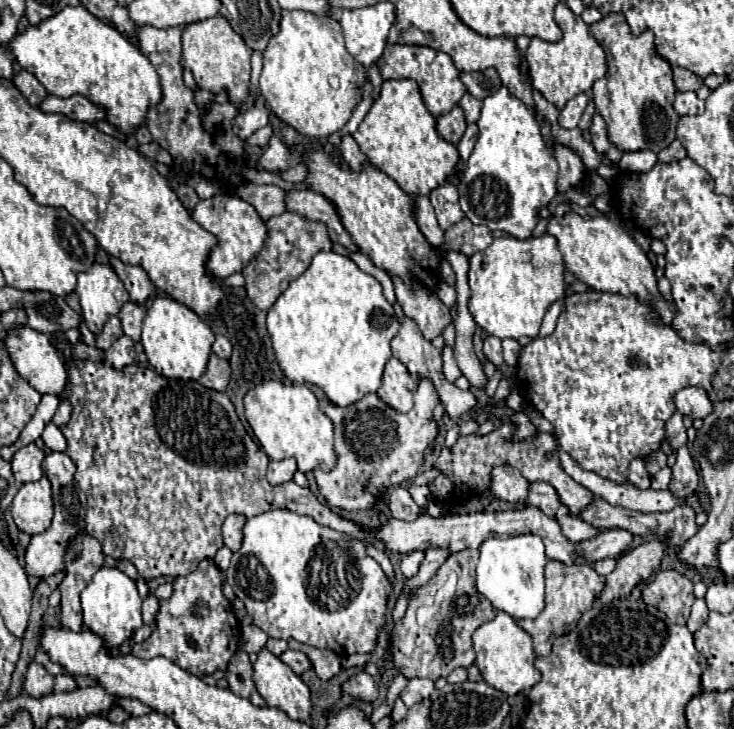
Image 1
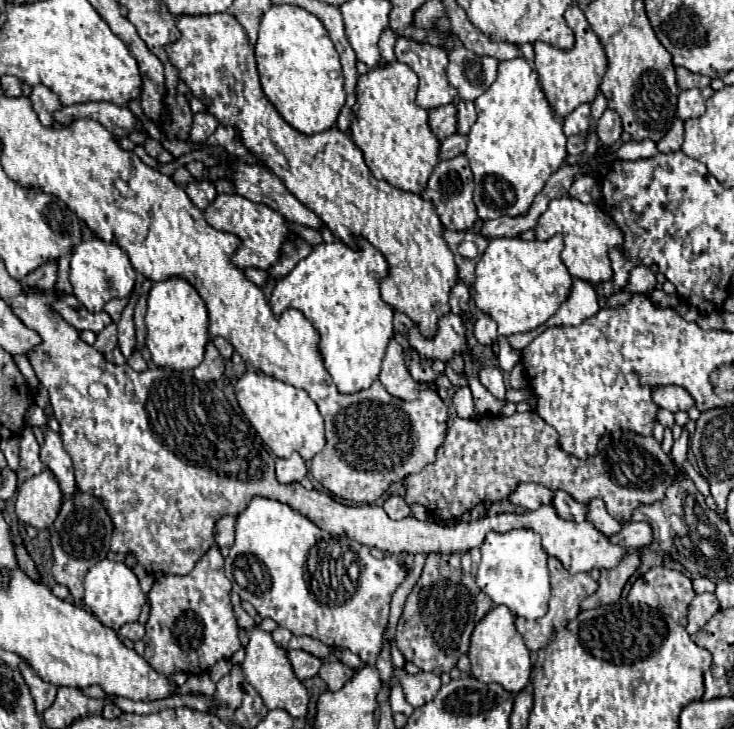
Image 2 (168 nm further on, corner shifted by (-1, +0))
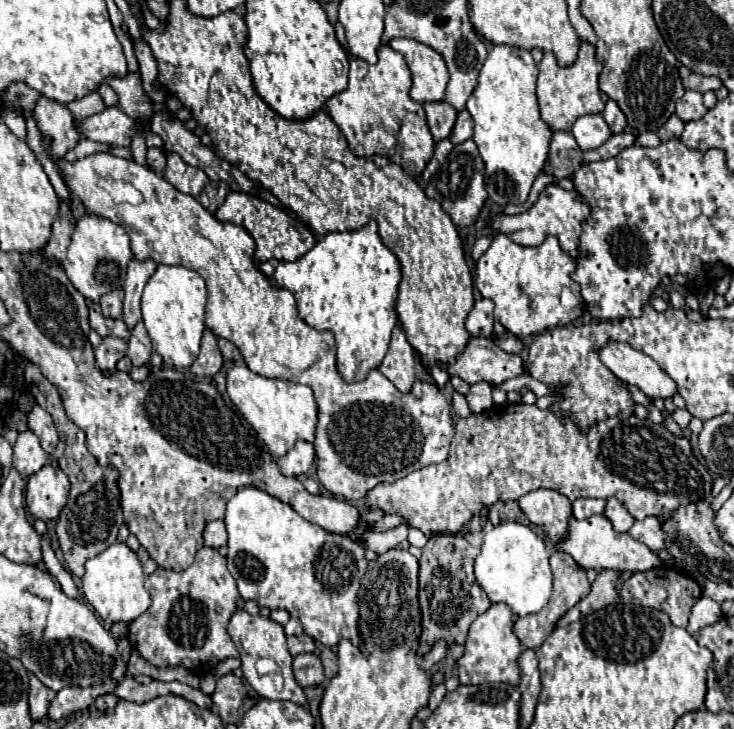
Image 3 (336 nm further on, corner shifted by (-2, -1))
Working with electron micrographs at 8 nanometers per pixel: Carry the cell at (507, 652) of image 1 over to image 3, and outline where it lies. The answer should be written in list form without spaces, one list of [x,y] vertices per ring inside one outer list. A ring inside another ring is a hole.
[[[506,603],[492,605],[484,615],[480,615],[468,631],[466,637],[466,651],[456,661],[456,671],[460,685],[478,685],[478,683],[520,683],[520,667],[518,667],[518,655],[522,653],[522,645],[518,637],[512,631],[514,619],[512,611]]]

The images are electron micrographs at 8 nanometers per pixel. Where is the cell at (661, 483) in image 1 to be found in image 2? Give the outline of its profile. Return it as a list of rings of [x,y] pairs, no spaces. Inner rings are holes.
[[[683,428],[683,434],[679,440],[675,440],[673,444],[673,450],[671,450],[671,456],[673,456],[673,462],[677,466],[681,466],[685,460],[687,460],[687,448],[689,448],[689,432]]]

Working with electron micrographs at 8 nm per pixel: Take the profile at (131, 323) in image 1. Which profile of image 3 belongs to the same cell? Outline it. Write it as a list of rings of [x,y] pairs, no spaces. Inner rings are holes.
[[[112,289],[110,293],[104,293],[98,301],[102,315],[110,319],[120,319],[122,317],[122,289]]]

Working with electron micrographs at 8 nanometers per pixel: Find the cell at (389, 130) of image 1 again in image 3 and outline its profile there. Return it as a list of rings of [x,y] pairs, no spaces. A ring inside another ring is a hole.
[[[380,45],[376,65],[350,57],[348,87],[326,101],[326,111],[346,137],[348,147],[358,157],[372,157],[374,153],[380,153],[400,163],[412,177],[420,177],[434,153],[434,139],[430,137],[422,105],[408,95],[410,85],[412,75],[404,57],[390,45]]]

